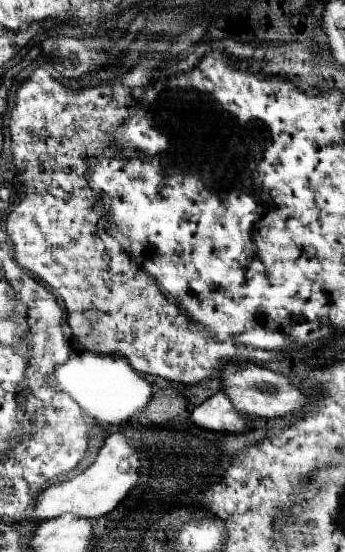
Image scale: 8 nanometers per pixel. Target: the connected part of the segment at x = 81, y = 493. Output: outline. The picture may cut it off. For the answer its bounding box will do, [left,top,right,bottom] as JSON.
[31,433,139,523]

